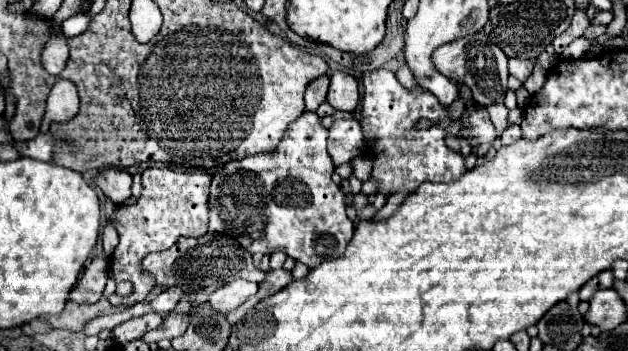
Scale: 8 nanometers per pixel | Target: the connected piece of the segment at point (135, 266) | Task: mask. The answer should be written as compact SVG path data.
M158 168L158 170L142 172L142 194L138 202L134 206L116 206L112 214L112 222L120 234L120 244L110 256L108 276L116 284L122 280L130 280L133 284L133 291L130 296L124 297L117 293L111 294L108 297L111 304L114 306L138 304L156 286L156 280L142 268L142 260L146 254L168 250L182 236L200 238L202 234L206 234L210 182L212 182L212 176L204 170L184 172L184 170Z

